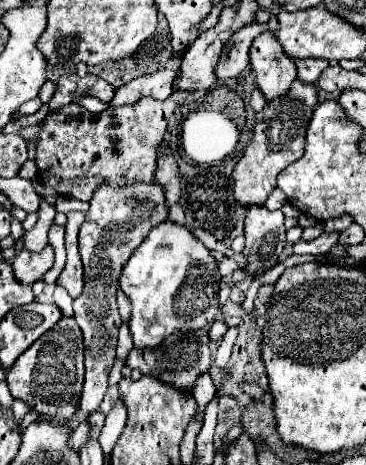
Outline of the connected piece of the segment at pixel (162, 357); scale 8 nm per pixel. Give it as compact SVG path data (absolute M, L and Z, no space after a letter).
M200 328L200 330L192 330L192 332L184 332L184 330L178 330L172 334L172 344L166 346L158 346L158 348L148 348L148 350L132 350L126 358L126 364L130 368L136 368L140 370L142 374L150 374L150 376L156 376L172 386L178 386L178 388L188 388L192 390L194 388L194 380L198 374L206 372L212 364L212 356L210 356L210 338L208 338L208 330L206 328Z

